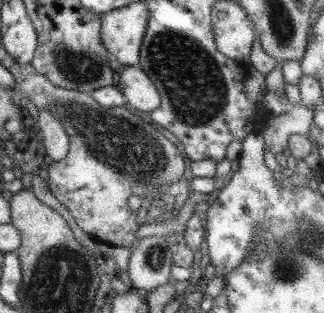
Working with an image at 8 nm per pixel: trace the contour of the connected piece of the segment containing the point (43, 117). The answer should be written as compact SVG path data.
M39 110L36 122L46 159L49 162L62 161L66 157L69 147L69 137L65 134L65 129L45 110Z

